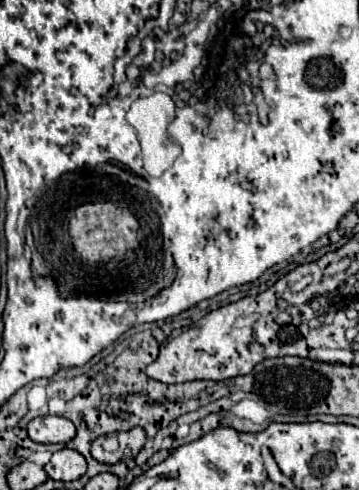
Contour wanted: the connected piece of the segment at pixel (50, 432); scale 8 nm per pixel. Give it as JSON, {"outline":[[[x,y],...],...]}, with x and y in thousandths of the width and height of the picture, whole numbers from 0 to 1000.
{"outline":[[[111,849],[78,865],[78,890],[111,906],[189,906],[212,890],[212,873],[173,849]]]}

